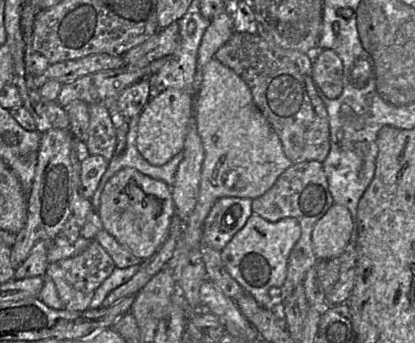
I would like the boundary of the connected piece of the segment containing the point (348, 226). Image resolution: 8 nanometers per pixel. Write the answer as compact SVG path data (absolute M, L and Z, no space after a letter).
M334 203L312 231L313 251L318 259L337 258L351 241L354 222L349 210Z

